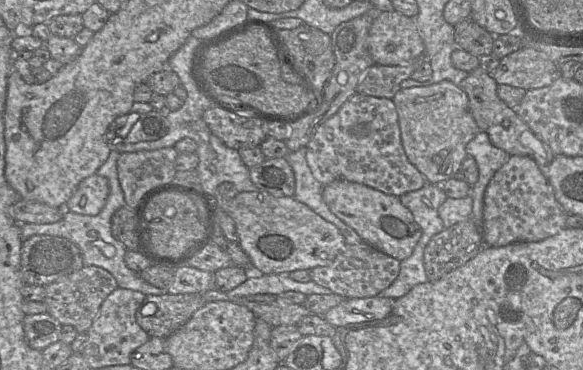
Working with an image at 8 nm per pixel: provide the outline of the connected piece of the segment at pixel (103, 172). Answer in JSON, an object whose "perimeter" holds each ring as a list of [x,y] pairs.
{"perimeter":[[[112,150],[107,160],[96,172],[98,175],[105,177],[109,183],[109,194],[106,204],[99,214],[88,216],[64,210],[62,218],[54,223],[21,224],[22,240],[24,241],[34,235],[50,235],[65,238],[79,247],[84,266],[97,266],[108,271],[115,278],[118,287],[138,291],[145,296],[169,293],[165,288],[161,289],[150,285],[139,276],[139,273],[129,269],[124,261],[126,248],[112,236],[111,217],[116,210],[125,207],[124,195],[117,175],[117,159],[119,155],[119,152]]]}

